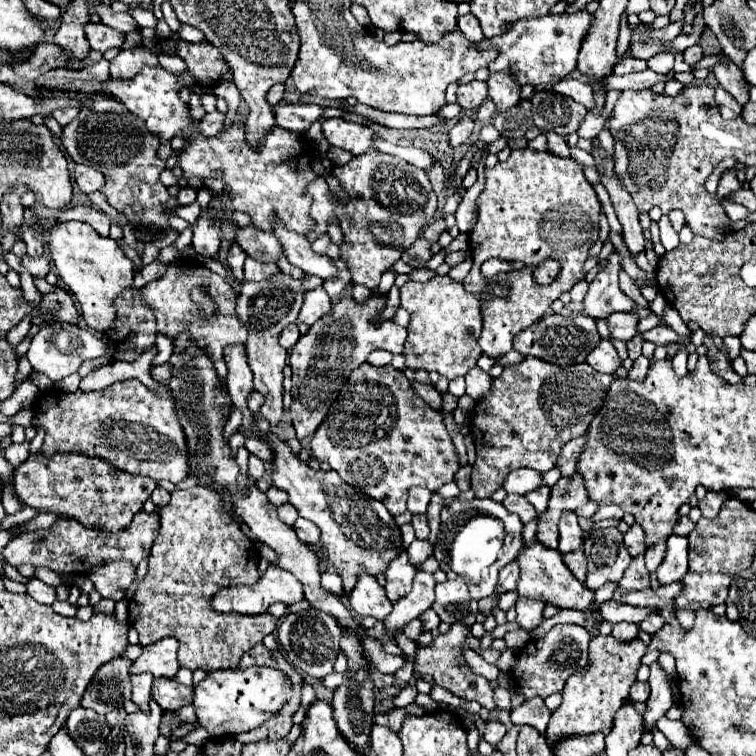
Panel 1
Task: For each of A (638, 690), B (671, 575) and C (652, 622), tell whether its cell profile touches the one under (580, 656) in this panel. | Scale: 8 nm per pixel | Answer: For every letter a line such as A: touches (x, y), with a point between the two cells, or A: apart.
A: apart
B: apart
C: apart

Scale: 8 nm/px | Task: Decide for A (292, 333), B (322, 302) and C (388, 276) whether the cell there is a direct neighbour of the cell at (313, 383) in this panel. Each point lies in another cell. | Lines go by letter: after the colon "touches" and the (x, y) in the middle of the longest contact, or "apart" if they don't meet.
A: touches (295, 343)
B: touches (324, 316)
C: touches (378, 294)

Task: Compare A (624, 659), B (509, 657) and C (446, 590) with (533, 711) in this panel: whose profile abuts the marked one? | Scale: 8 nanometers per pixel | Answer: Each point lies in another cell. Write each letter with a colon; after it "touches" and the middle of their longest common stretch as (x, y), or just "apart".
A: touches (548, 722)
B: apart
C: apart

